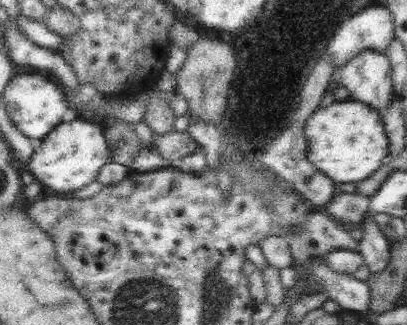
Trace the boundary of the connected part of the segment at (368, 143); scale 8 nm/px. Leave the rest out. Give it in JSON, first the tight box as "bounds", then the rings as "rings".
{"bounds":[307,100,391,185],"rings":[[[358,100],[336,101],[330,107],[320,108],[311,117],[307,131],[311,143],[309,159],[339,185],[367,179],[389,155],[391,141],[383,117],[377,109]]]}

